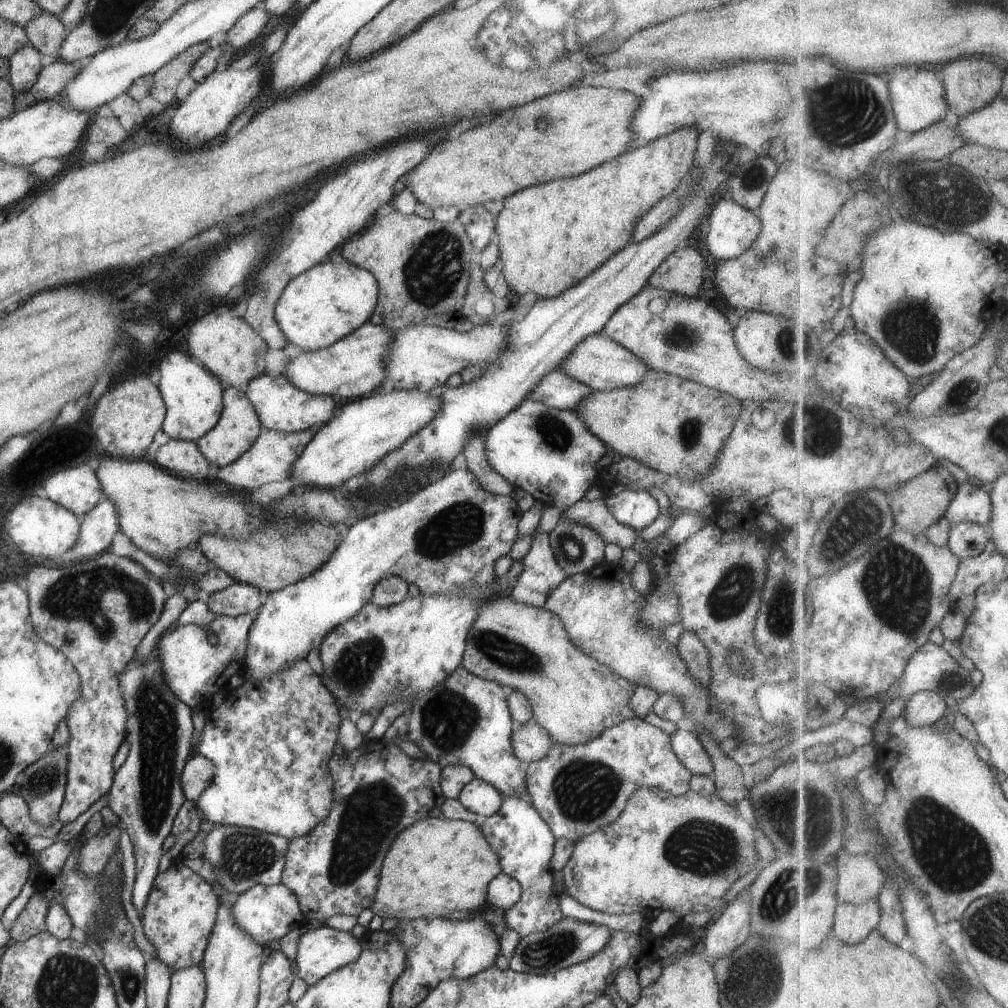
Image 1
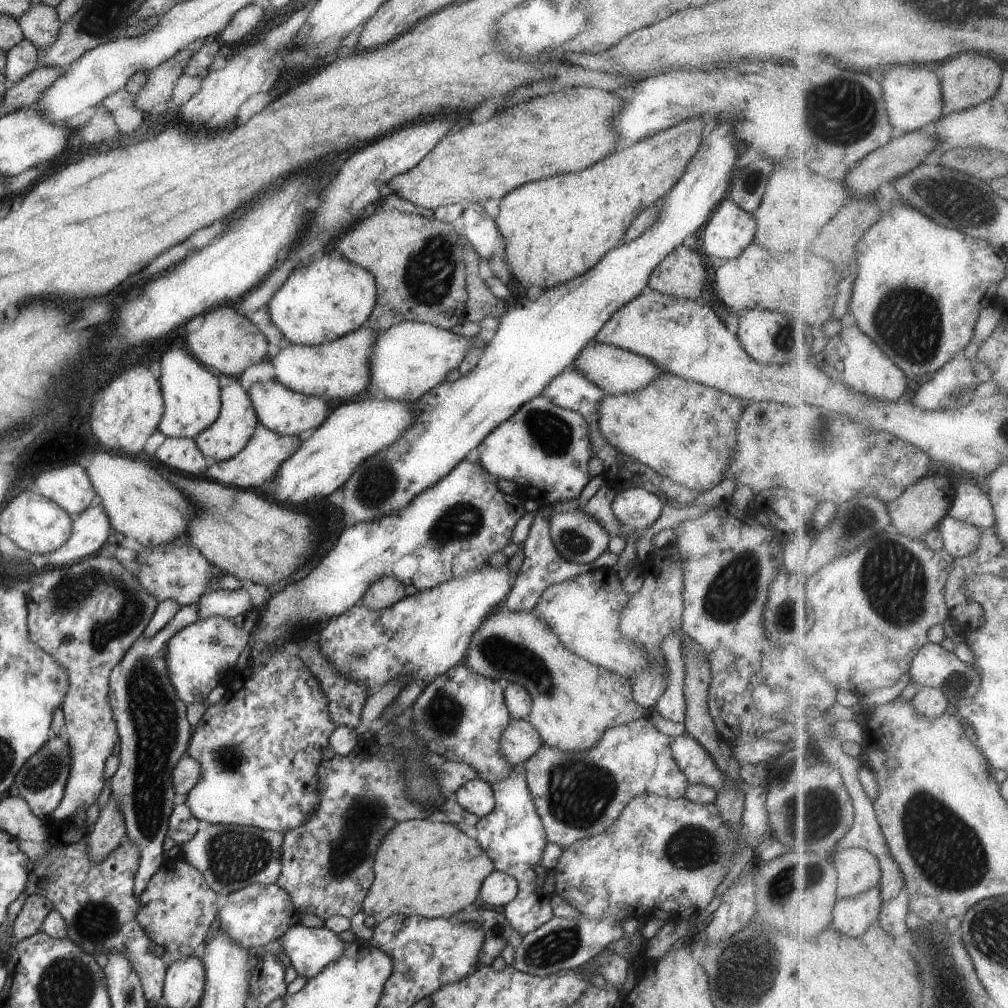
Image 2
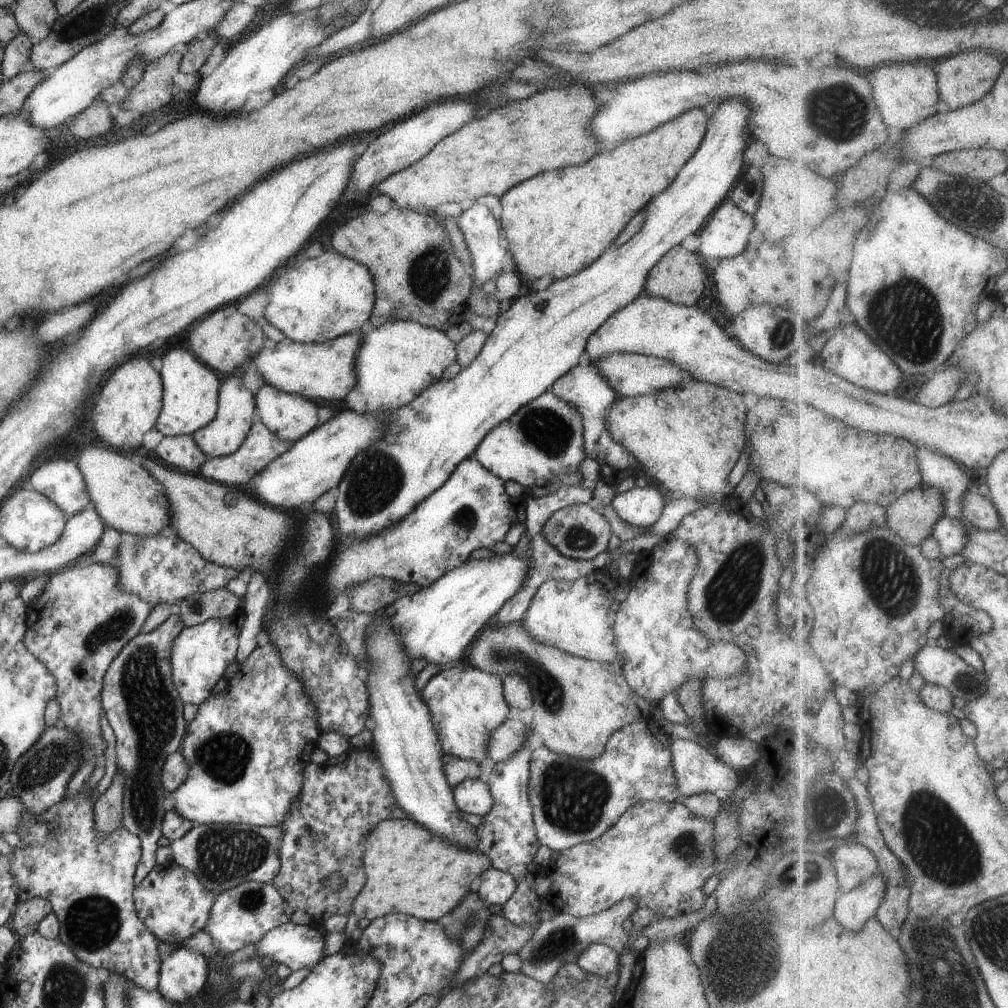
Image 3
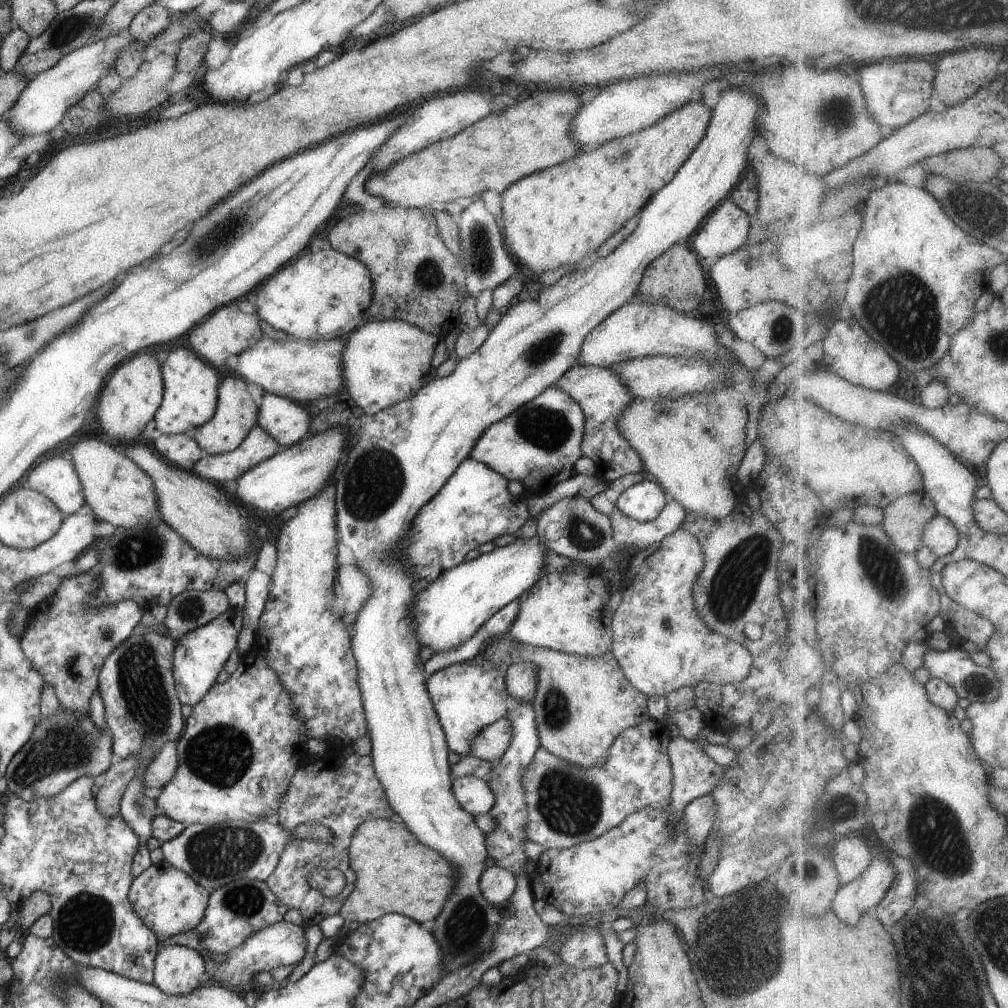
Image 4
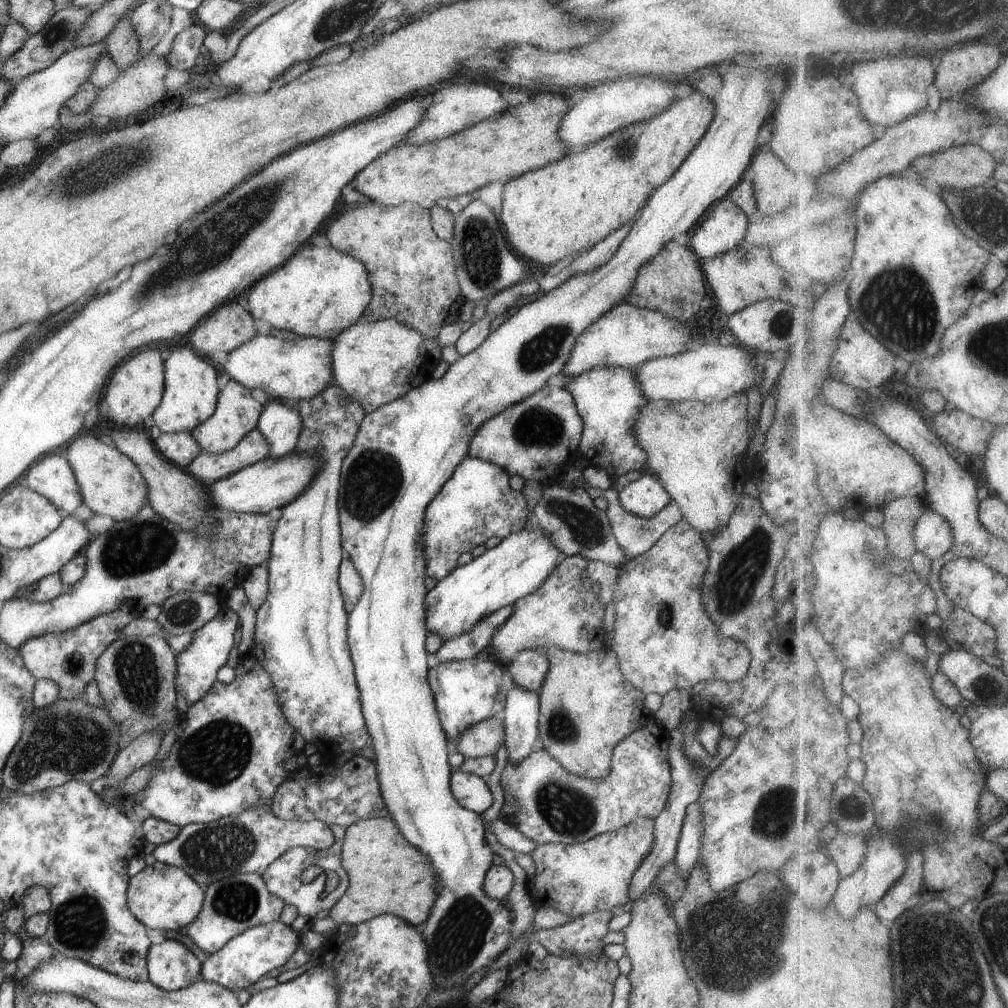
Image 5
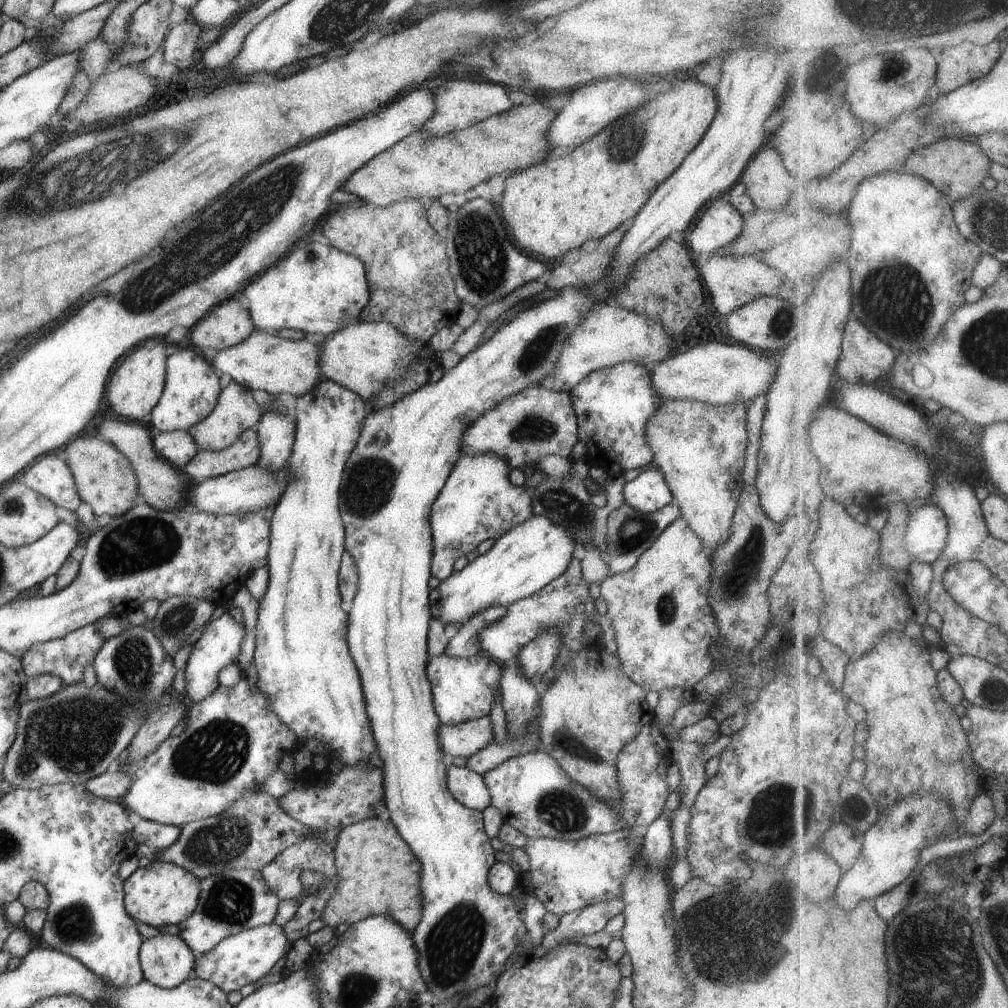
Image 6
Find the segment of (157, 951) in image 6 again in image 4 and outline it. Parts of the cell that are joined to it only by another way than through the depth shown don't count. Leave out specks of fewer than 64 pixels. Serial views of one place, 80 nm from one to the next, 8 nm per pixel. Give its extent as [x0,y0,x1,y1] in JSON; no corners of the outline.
[153,946,207,996]

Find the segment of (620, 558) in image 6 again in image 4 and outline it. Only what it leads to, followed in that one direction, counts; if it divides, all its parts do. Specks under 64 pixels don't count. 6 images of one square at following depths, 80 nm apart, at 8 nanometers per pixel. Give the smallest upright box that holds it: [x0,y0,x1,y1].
[610,499,687,549]

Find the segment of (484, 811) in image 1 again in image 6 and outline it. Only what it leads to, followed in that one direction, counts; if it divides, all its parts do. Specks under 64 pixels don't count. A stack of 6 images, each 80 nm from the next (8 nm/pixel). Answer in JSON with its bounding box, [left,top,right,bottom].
[447,766,491,813]

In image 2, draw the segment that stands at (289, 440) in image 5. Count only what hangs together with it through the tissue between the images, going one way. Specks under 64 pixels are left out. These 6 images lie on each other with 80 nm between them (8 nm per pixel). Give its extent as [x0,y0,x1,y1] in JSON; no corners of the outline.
[247,378,332,437]

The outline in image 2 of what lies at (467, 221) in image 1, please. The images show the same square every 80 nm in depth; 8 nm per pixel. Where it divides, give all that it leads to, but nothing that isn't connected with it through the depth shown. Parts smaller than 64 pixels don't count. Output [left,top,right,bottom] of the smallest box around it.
[458,203,503,259]

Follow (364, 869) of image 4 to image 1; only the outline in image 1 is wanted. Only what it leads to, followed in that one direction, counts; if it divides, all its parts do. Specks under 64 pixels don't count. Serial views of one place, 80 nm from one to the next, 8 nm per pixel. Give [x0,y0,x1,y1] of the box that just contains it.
[370,816,502,920]

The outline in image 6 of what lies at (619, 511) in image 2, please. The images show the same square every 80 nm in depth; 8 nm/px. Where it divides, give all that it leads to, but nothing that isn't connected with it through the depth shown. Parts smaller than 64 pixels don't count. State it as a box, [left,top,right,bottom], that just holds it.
[622,468,674,514]

